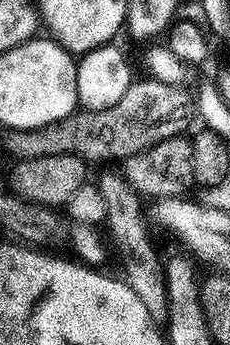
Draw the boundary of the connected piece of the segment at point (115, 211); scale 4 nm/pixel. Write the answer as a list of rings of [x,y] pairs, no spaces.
[[[122,170],[103,171],[97,178],[97,185],[101,189],[101,197],[105,197],[105,209],[107,210],[106,230],[111,230],[110,242],[115,242],[124,251],[124,259],[127,261],[126,282],[130,284],[141,297],[145,309],[149,309],[149,317],[157,325],[166,324],[167,321],[167,284],[165,282],[165,267],[155,253],[155,247],[147,236],[147,223],[143,220],[143,203],[138,191],[134,191],[129,185]]]

